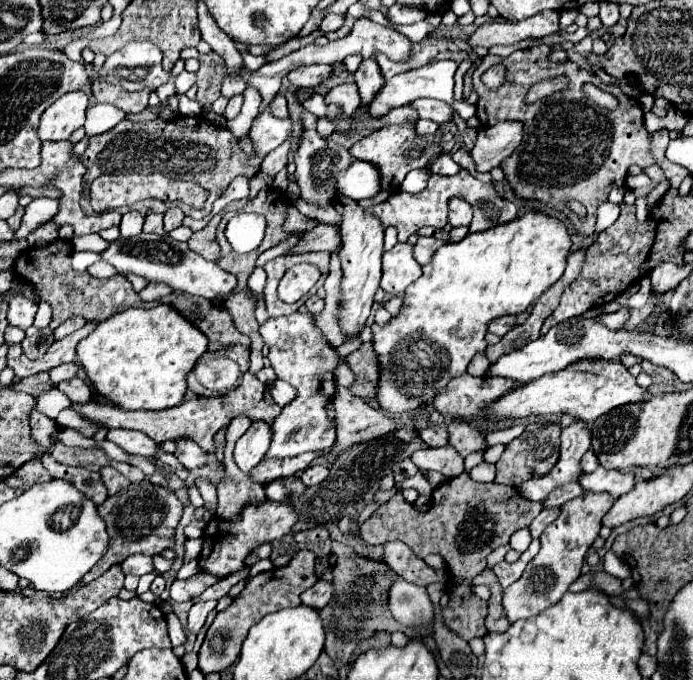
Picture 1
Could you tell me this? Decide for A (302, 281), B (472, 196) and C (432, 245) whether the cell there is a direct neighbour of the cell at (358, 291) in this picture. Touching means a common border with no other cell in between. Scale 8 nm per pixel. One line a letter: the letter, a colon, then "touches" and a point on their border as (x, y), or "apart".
A: apart
B: touches (375, 217)
C: apart

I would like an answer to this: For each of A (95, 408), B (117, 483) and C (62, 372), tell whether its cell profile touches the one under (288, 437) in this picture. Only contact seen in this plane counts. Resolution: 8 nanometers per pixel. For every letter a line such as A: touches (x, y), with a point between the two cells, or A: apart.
A: touches (276, 417)
B: apart
C: apart

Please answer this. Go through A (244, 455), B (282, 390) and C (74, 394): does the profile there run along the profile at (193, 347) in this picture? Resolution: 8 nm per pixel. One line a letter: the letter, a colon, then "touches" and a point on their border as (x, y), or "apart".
A: apart
B: apart
C: touches (91, 388)

